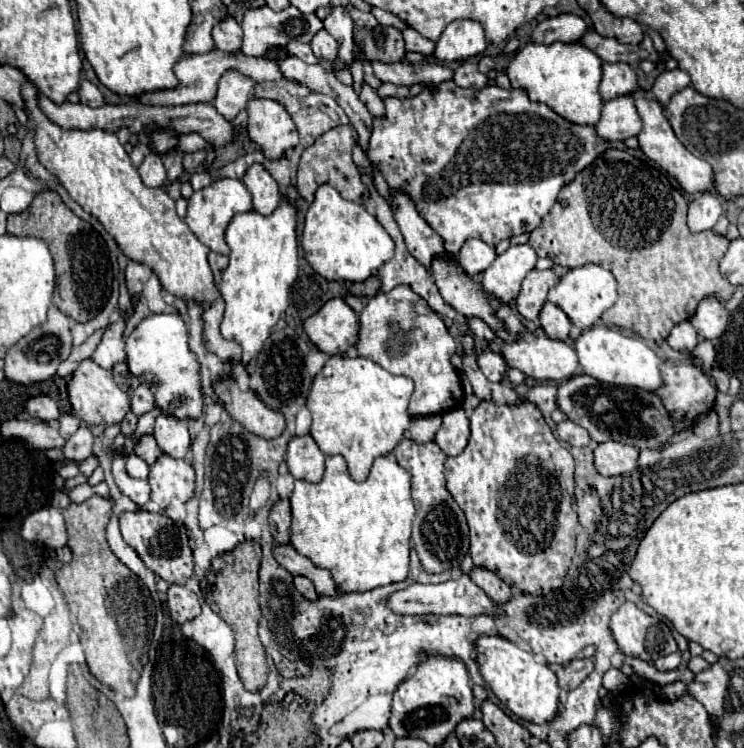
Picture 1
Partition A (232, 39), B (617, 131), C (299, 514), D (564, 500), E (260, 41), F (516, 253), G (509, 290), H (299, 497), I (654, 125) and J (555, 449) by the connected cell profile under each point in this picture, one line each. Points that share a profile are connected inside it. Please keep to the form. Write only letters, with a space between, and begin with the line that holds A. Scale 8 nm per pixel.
A
B
C H
D J
E
F G
I

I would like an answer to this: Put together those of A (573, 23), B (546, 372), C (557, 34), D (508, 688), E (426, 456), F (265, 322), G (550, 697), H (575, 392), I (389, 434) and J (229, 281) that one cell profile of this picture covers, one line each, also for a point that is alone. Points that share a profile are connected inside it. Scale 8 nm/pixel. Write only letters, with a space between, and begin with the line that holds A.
A C
B
D G
E
F J
H
I

